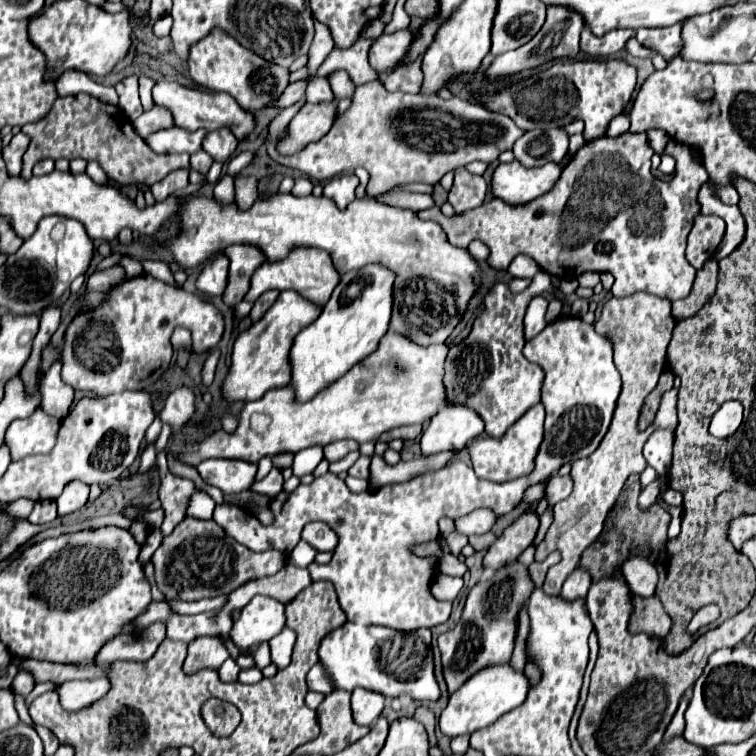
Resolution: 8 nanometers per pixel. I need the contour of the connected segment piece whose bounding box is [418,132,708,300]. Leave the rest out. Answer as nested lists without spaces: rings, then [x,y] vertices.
[[[624,132],[618,138],[602,136],[592,142],[586,142],[562,170],[562,176],[556,182],[556,186],[548,194],[528,204],[518,204],[516,208],[512,208],[512,204],[504,204],[504,200],[492,198],[490,202],[484,202],[474,210],[454,216],[444,216],[438,206],[420,210],[418,216],[422,220],[438,222],[446,230],[448,240],[454,246],[464,248],[476,238],[482,240],[490,248],[488,262],[494,268],[508,268],[516,254],[528,254],[538,262],[538,266],[544,272],[558,278],[572,278],[574,270],[576,276],[588,270],[610,272],[616,278],[612,286],[614,296],[632,296],[632,292],[648,292],[668,300],[682,300],[690,294],[696,276],[696,270],[688,264],[684,256],[686,236],[692,228],[694,216],[700,214],[698,190],[708,180],[704,166],[690,156],[691,152],[686,147],[688,146],[670,140],[664,154],[676,158],[676,174],[671,181],[662,182],[654,178],[650,172],[652,148],[646,144],[644,132]]]

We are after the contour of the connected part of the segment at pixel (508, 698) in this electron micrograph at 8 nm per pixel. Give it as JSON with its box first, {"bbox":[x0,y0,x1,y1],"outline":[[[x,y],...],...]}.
{"bbox":[440,664,528,738],"outline":[[[508,664],[504,666],[490,666],[474,674],[464,686],[460,686],[452,696],[448,706],[440,716],[440,730],[442,734],[456,738],[464,734],[472,734],[476,730],[492,726],[500,716],[514,710],[518,704],[524,702],[528,694],[528,680],[522,672],[514,672]]]}

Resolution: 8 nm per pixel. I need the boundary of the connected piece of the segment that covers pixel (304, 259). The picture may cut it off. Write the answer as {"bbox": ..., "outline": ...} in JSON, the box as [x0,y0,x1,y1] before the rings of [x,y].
{"bbox":[244,248,340,306],"outline":[[[296,248],[288,254],[288,260],[280,260],[280,262],[266,262],[262,264],[254,276],[252,276],[252,284],[248,294],[244,296],[246,302],[254,302],[262,292],[278,288],[278,290],[294,290],[298,292],[302,298],[314,302],[316,306],[324,306],[328,302],[328,296],[332,294],[332,290],[336,288],[336,284],[340,282],[340,274],[336,272],[328,252],[318,250],[318,248]]]}

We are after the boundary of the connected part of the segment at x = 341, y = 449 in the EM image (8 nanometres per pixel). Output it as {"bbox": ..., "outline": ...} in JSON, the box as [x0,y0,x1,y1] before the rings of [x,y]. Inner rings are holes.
{"bbox":[324,442,358,462],"outline":[[[332,442],[332,444],[324,446],[324,458],[328,462],[336,462],[352,450],[358,450],[358,444],[354,444],[354,442]]]}

